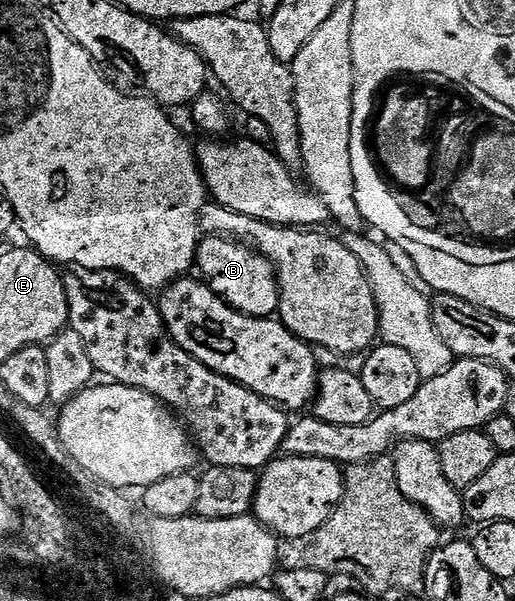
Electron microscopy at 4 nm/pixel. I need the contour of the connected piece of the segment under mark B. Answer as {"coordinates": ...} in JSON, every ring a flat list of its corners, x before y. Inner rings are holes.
{"coordinates":[[205,236,196,252,195,268,209,285,214,295,221,297,230,307,251,317,272,317,280,307,280,279,271,261,252,248,226,237]]}

